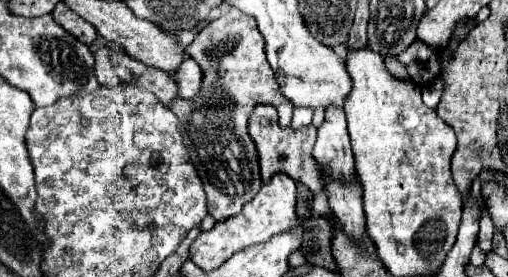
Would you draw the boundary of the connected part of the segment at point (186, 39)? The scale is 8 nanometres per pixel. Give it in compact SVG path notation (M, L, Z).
M199 22L199 26L195 26L193 30L179 30L179 32L175 32L175 36L177 36L177 40L181 42L181 46L187 46L187 44L191 44L191 40L195 38L195 34L197 34L203 26L205 26L205 22Z

